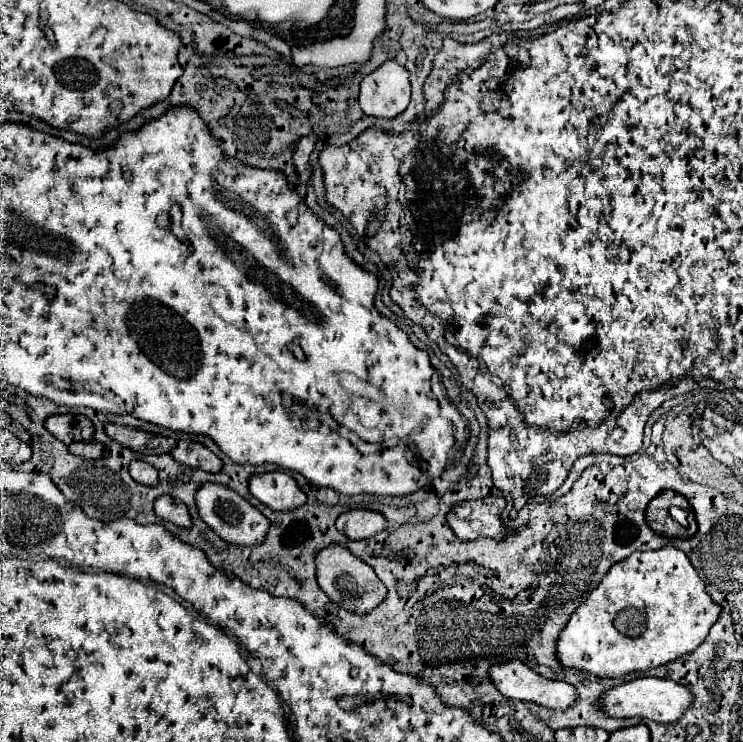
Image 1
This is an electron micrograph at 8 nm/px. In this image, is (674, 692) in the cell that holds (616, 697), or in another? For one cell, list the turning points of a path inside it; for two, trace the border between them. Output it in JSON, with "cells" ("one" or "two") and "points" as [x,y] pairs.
{"cells":"one","points":[[645,699]]}

